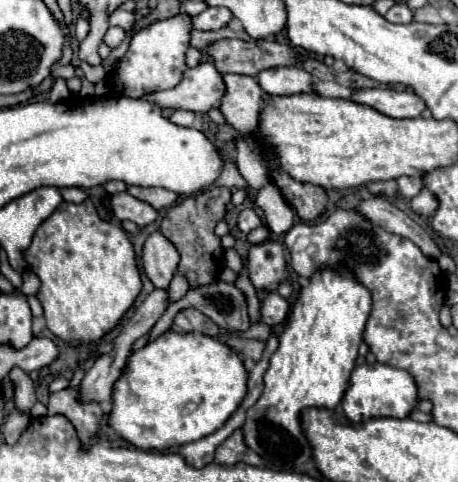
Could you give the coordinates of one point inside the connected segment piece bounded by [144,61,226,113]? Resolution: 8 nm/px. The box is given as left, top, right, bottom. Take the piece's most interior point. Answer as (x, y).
(201, 89)

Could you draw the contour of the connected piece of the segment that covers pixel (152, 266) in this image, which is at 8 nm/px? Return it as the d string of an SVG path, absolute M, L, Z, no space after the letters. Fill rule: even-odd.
M156 231L144 243L142 265L154 287L168 289L178 267L178 251L160 231Z

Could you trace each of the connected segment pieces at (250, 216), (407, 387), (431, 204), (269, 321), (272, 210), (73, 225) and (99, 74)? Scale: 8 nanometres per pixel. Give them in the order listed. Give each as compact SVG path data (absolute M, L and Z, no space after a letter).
M246 207L246 209L240 211L240 217L238 217L238 229L240 229L242 233L250 233L252 229L256 229L256 227L260 227L260 225L262 225L262 223L260 223L258 215L254 213L254 209Z
M374 363L374 365L358 365L352 371L350 387L342 399L344 415L352 423L364 423L368 419L376 417L394 417L394 419L406 419L418 405L418 387L414 383L414 377L408 371L390 367L386 363Z
M422 189L412 201L410 207L418 213L418 215L432 215L438 209L438 199L434 199L434 195L428 189Z
M268 293L266 299L262 301L262 321L270 327L276 327L280 323L284 323L286 315L288 315L288 301L284 297L280 297L278 293Z
M268 183L262 189L258 189L256 203L264 209L266 221L268 221L268 229L272 233L284 235L294 225L294 211L284 201L280 189L274 183Z
M90 199L84 203L62 203L34 233L32 245L26 249L26 261L30 263L32 271L40 277L40 291L38 299L44 307L44 317L48 329L60 337L62 341L70 343L72 347L82 343L92 343L112 331L124 313L132 307L138 293L142 291L140 271L136 263L134 247L120 227L120 223L100 219L96 207Z
M82 63L80 69L84 71L84 77L86 77L90 83L98 83L98 81L102 81L102 79L106 77L104 67L90 67L88 63Z

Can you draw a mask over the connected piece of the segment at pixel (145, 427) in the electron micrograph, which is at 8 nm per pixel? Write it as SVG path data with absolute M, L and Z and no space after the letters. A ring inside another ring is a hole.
M166 331L156 341L134 351L126 363L126 373L114 385L112 391L112 413L110 425L128 443L140 449L170 449L180 447L190 441L198 441L214 431L218 431L226 419L240 407L246 397L248 371L238 357L238 353L226 343L212 339L204 333L174 333Z

